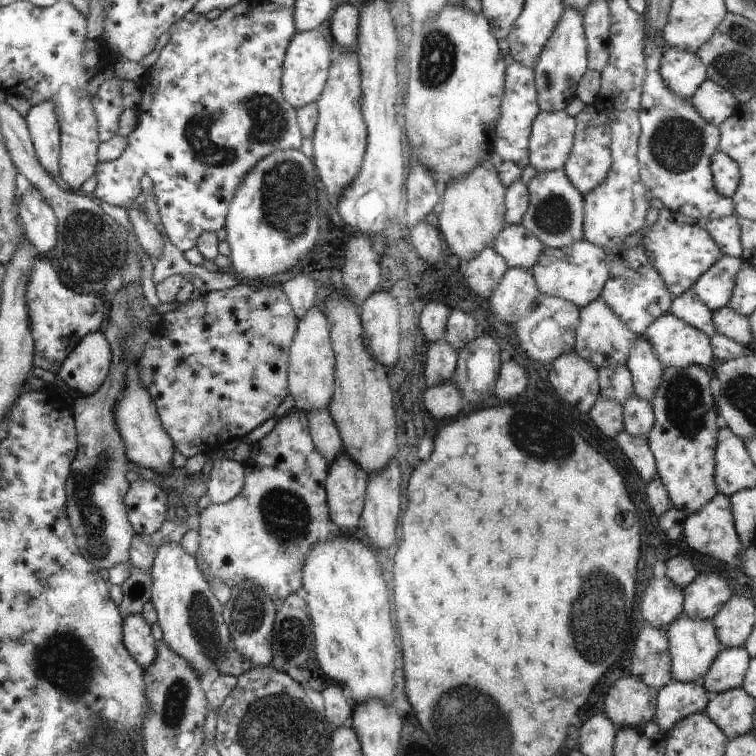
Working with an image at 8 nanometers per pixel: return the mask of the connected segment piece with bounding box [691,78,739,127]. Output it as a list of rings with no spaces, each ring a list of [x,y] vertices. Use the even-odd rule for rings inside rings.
[[[706,79],[691,98],[693,107],[714,126],[726,120],[738,106],[735,96],[712,79]]]

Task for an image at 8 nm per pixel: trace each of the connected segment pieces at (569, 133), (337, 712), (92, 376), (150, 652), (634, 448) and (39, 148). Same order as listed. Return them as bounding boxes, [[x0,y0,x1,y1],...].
[[529,111,575,171],[321,682,352,728],[56,331,110,395],[123,614,157,667],[615,430,659,483],[26,100,60,181]]

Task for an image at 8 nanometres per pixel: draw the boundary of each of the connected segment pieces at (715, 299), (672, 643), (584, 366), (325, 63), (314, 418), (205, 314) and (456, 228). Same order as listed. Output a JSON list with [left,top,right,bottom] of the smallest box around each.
[[692,255,742,311],[666,613,722,683],[550,349,600,414],[281,29,330,109],[307,409,343,464],[135,281,299,456],[438,158,506,261]]

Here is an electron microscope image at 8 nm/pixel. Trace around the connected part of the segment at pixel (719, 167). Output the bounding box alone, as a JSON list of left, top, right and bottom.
[710,151,741,198]

